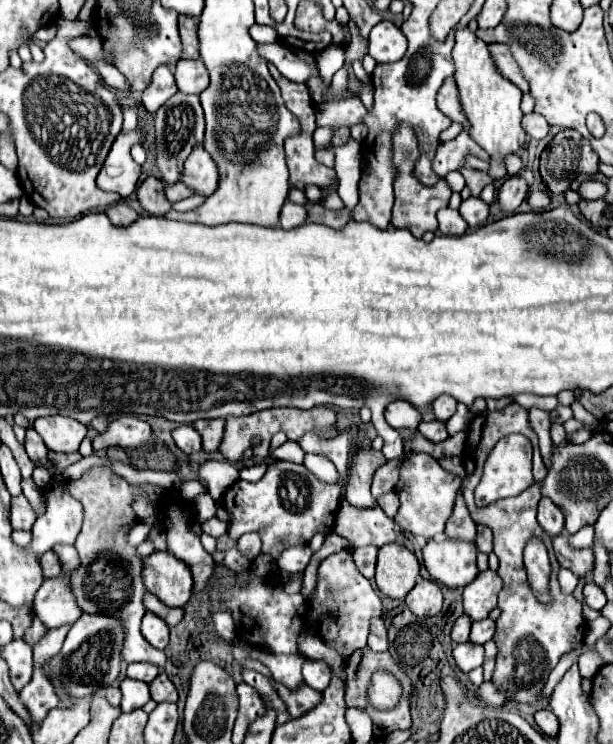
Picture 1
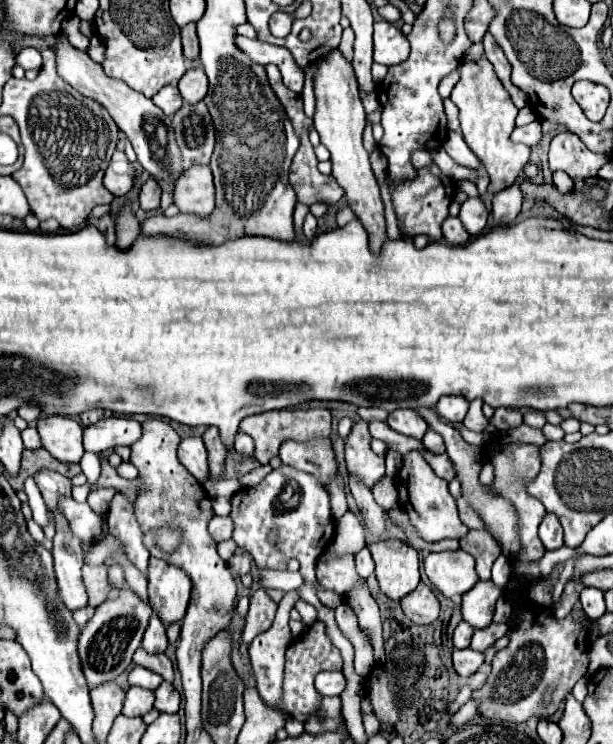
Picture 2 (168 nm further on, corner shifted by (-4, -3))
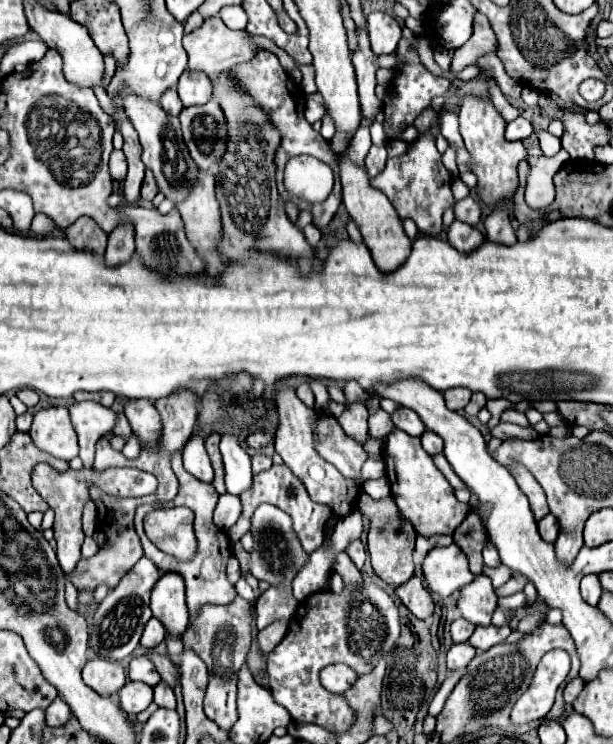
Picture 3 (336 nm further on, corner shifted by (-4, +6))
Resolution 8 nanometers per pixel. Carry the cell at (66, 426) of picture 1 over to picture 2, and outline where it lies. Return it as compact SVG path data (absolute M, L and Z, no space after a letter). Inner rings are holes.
M44 416L38 420L38 434L42 448L46 448L56 460L80 462L84 456L82 448L82 426L68 416Z

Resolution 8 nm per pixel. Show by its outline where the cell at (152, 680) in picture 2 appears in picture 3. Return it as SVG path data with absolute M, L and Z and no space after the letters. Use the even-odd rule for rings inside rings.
M146 655L134 657L134 659L130 661L128 677L130 677L132 681L142 681L142 683L146 683L146 685L150 685L150 687L154 687L154 685L160 681L158 671L154 669L152 661L150 661Z

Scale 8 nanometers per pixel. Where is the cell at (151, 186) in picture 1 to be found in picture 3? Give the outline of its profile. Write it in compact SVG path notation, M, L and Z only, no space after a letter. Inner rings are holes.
M148 169L146 171L146 177L144 177L144 183L142 183L142 199L144 201L152 201L156 193L158 193L158 183L156 183L152 171Z

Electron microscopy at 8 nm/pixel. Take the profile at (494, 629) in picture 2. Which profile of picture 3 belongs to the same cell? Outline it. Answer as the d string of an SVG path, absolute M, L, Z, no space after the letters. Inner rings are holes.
M478 625L476 631L472 633L472 637L468 639L468 643L470 643L472 647L480 649L480 651L486 651L486 649L490 649L492 645L502 643L510 633L512 633L512 629L510 629L508 625L504 625L504 627L496 627L496 625L482 627L482 625Z

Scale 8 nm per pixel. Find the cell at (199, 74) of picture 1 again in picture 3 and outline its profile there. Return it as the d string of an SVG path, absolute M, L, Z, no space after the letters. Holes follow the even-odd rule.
M186 69L178 81L178 95L184 107L190 105L204 105L212 95L212 83L204 71L190 71Z

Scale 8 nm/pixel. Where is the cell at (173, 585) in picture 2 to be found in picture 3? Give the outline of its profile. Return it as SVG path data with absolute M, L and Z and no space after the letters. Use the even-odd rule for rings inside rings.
M168 571L152 589L150 609L166 627L168 635L182 635L188 625L188 607L184 597L184 579L180 573Z

